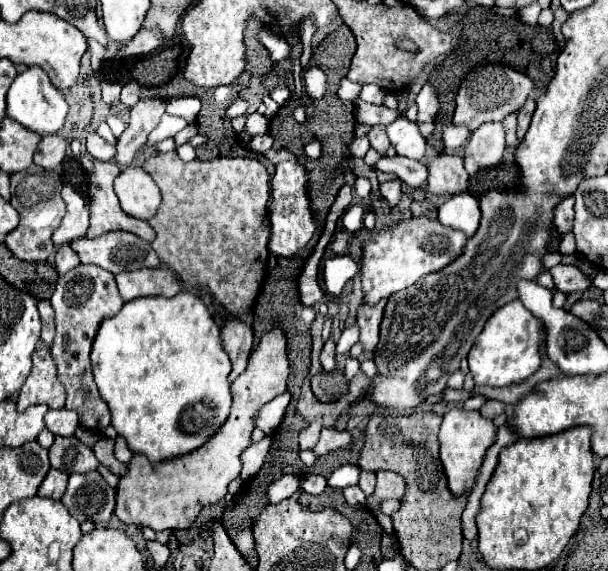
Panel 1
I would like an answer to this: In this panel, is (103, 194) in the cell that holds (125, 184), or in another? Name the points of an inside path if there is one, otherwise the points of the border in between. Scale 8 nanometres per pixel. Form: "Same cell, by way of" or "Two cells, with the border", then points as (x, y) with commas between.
Two cells, with the border (123, 168), (120, 176), (113, 184), (114, 191), (119, 197), (120, 207), (129, 216), (149, 221)

